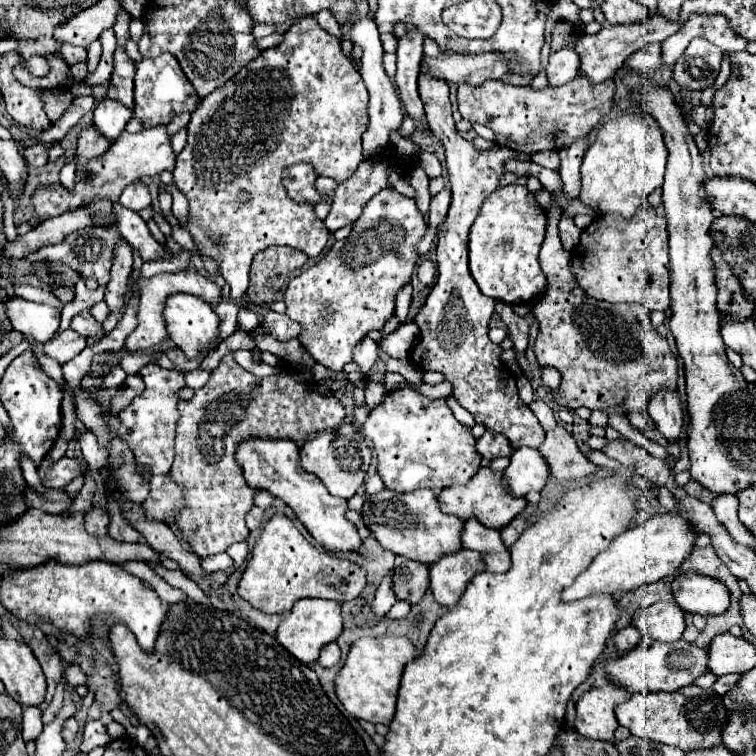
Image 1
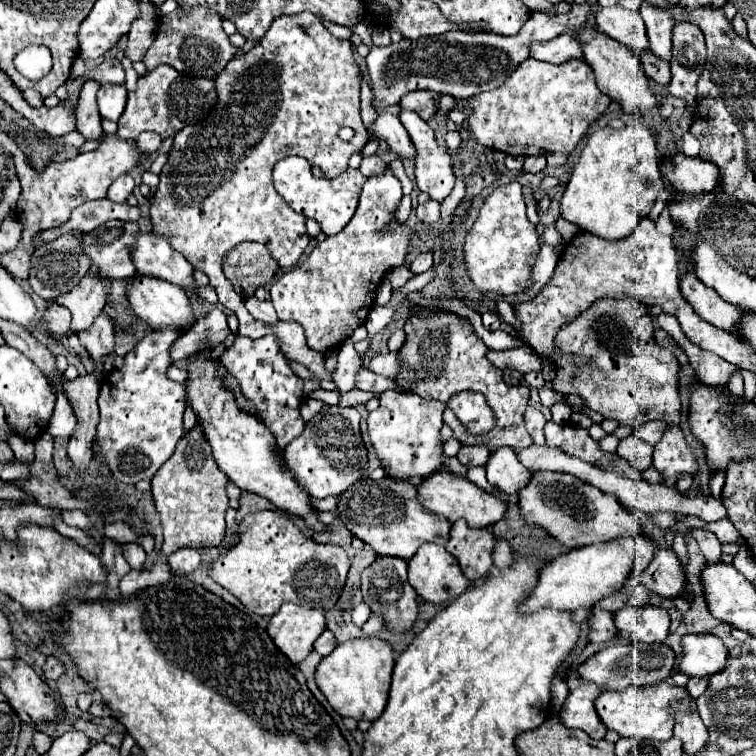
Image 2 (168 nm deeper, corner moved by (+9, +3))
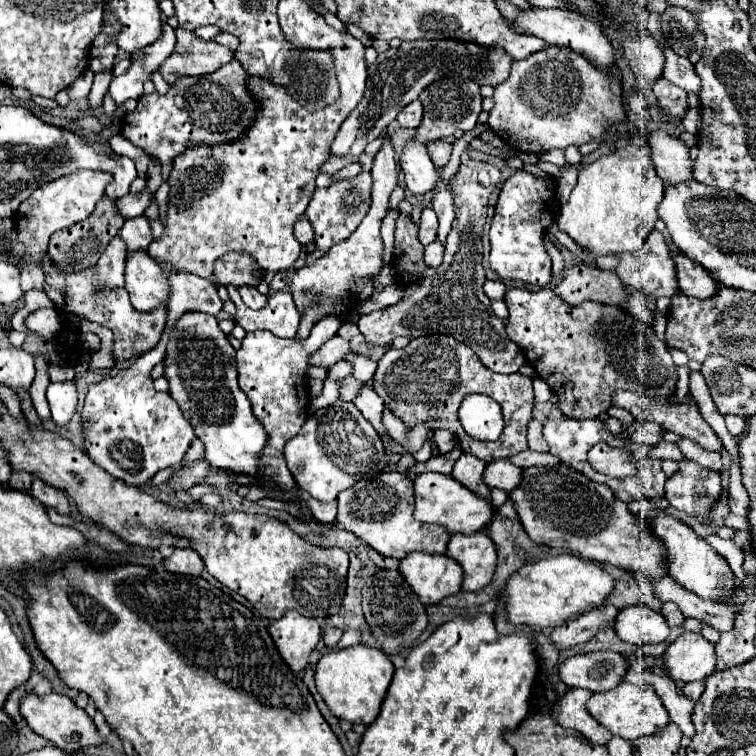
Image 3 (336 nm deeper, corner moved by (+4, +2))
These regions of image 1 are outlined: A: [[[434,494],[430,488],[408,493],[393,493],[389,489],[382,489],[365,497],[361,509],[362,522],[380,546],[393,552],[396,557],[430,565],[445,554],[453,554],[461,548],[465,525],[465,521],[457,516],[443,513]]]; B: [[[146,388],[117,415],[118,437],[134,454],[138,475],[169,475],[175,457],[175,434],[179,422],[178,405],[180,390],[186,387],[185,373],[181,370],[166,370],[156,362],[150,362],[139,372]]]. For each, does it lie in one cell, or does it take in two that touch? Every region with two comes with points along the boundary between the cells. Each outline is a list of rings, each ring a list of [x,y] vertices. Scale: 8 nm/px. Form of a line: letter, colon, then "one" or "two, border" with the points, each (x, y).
A: one
B: one

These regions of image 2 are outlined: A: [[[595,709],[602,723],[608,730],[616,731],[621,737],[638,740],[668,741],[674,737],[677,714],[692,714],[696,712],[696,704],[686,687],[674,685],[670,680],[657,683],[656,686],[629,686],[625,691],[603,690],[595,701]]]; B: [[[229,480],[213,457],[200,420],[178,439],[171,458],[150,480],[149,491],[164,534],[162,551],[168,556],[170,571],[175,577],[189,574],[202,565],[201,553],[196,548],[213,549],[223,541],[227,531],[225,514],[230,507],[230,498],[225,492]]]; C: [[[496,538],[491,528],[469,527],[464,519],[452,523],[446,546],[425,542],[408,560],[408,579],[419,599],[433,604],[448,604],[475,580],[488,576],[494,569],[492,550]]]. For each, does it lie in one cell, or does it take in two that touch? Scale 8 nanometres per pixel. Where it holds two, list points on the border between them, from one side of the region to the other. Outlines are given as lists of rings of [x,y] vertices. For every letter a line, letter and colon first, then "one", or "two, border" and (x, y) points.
A: one
B: two, border (195, 548), (183, 547), (167, 555)
C: two, border (446, 546), (456, 559), (463, 574), (471, 582)

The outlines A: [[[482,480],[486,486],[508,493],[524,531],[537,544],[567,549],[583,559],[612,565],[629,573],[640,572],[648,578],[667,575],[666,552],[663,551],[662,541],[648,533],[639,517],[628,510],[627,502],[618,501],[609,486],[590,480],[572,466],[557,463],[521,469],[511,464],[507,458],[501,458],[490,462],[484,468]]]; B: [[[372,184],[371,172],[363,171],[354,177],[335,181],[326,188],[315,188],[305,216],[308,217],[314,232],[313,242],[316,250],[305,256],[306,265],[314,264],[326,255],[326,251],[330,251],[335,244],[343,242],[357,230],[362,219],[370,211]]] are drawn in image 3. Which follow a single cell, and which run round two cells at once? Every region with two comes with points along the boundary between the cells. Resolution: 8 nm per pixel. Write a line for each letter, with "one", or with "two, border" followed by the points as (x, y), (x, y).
A: two, border (522, 469), (519, 482), (508, 493)
B: one

